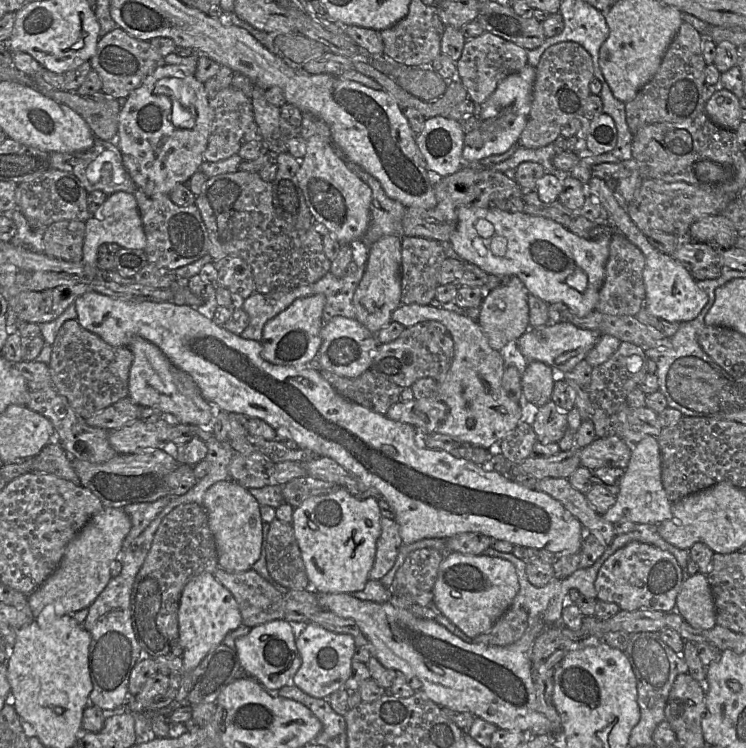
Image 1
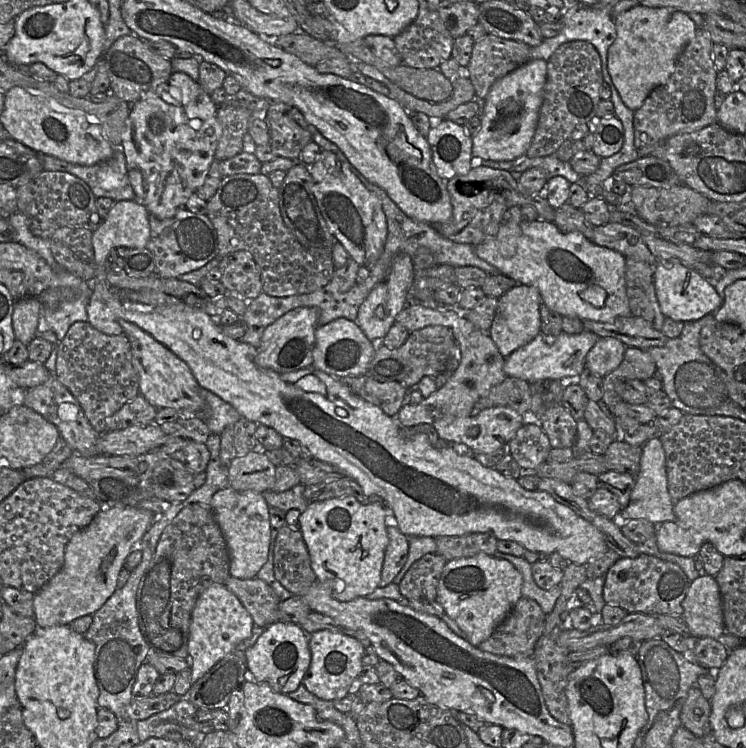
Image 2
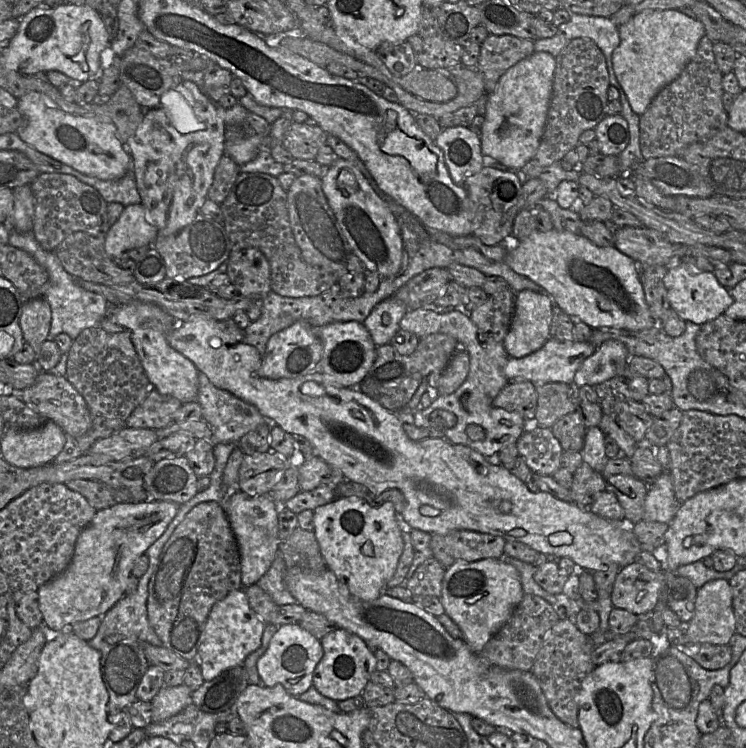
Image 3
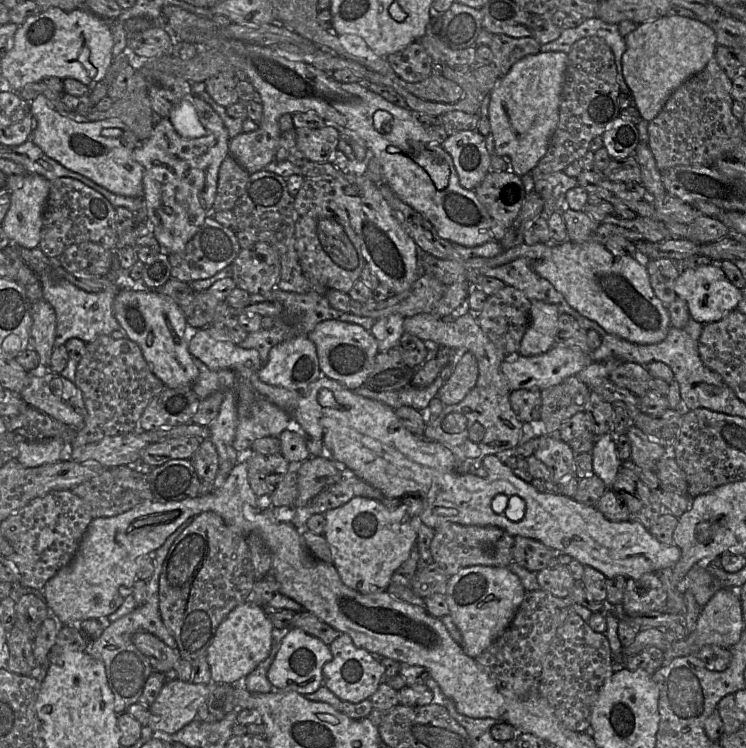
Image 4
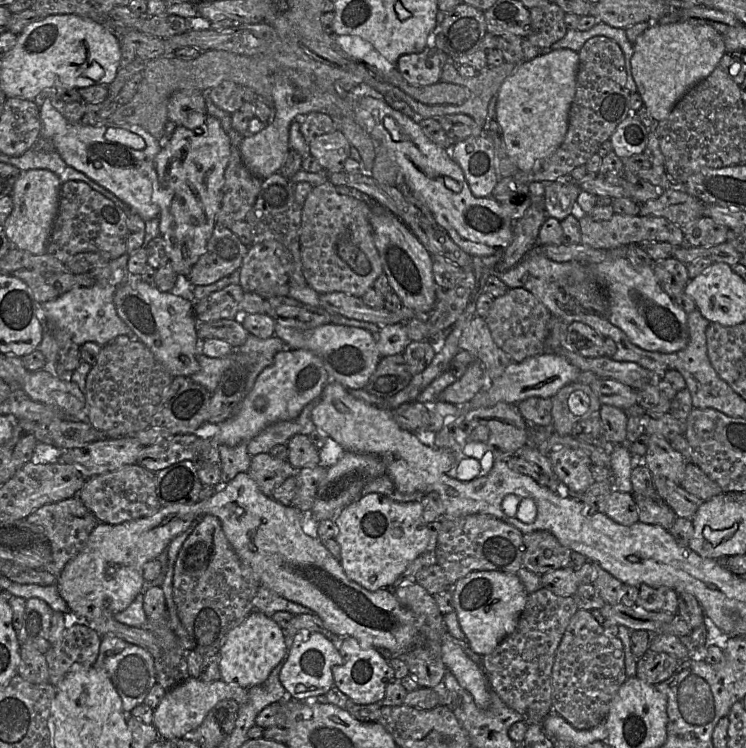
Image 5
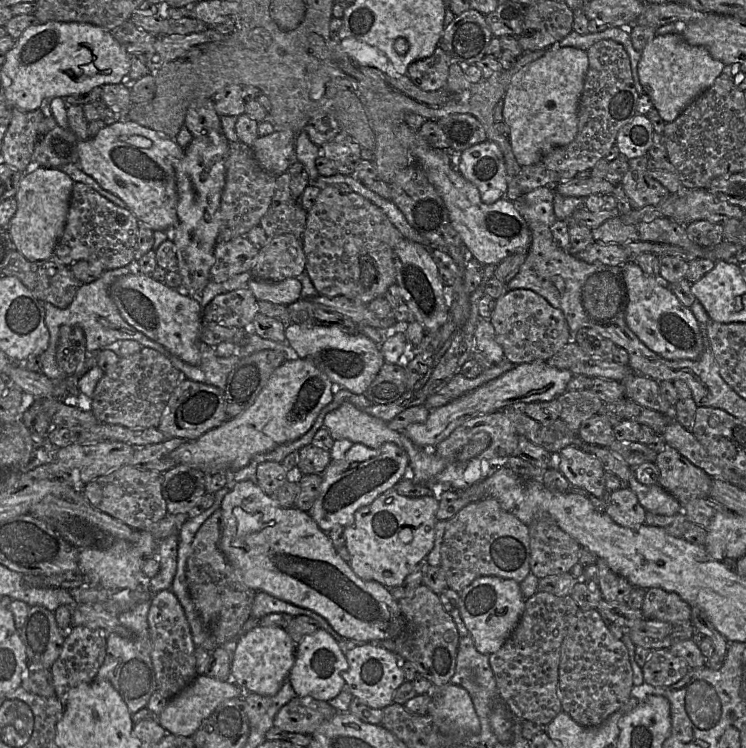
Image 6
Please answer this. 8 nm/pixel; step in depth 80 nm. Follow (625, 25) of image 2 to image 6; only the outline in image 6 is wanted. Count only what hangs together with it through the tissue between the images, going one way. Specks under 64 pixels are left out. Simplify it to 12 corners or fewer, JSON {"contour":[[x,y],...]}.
{"contour":[[680,32],[656,36],[638,76],[670,123],[724,64]]}

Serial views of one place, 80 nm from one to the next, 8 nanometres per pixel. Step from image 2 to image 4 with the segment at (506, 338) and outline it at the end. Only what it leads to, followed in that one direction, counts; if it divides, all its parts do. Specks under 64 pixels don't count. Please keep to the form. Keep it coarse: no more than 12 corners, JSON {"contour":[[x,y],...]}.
{"contour":[[531,300],[530,324],[518,354],[534,356],[556,344],[560,311]]}

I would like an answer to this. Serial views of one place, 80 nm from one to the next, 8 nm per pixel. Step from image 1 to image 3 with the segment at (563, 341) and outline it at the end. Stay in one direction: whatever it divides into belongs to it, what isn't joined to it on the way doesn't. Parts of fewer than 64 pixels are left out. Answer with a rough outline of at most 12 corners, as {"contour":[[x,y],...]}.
{"contour":[[549,339],[509,357],[510,381],[570,383],[596,346]]}

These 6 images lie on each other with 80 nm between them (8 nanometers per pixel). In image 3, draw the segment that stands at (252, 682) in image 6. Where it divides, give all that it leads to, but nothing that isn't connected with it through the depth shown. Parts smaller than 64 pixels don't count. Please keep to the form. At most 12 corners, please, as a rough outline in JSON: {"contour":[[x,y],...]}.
{"contour":[[244,590],[212,607],[192,663],[205,681],[243,666],[266,624]]}

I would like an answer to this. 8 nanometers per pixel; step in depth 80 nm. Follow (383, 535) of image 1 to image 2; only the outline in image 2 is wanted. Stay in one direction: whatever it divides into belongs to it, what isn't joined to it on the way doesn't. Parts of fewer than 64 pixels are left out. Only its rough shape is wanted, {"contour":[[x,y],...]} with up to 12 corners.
{"contour":[[387,526],[380,587],[391,584],[408,557],[408,536]]}

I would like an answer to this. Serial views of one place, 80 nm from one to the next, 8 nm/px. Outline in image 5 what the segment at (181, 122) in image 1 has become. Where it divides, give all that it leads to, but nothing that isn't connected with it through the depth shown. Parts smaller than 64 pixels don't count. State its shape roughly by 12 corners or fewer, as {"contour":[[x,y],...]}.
{"contour":[[207,115],[155,157],[159,232],[180,282],[213,233],[232,143]]}

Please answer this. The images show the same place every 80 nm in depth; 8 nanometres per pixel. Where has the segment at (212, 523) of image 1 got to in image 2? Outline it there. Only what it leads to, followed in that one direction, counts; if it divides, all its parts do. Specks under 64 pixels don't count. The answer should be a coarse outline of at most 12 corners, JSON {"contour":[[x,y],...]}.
{"contour":[[228,486],[210,508],[230,575],[257,577],[272,546],[263,494]]}

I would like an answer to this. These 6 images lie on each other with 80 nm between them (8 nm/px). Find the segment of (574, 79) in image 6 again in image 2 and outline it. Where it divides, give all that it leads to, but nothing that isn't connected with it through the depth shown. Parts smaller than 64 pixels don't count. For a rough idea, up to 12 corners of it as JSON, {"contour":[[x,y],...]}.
{"contour":[[529,60],[485,98],[473,157],[526,155],[547,61]]}

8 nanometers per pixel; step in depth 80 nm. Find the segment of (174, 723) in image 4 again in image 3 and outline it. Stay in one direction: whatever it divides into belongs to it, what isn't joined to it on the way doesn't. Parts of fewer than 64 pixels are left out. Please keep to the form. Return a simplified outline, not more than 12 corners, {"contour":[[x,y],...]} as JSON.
{"contour":[[182,684],[163,686],[152,700],[152,722],[166,720],[192,704]]}

